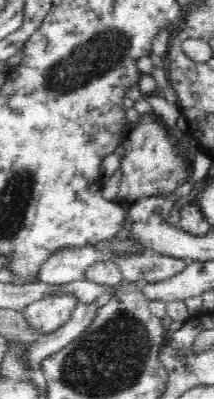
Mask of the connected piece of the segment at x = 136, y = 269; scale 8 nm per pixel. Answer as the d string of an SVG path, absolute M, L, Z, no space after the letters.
M154 253L123 255L114 260L121 268L124 285L162 282L180 274L188 266L187 261Z

